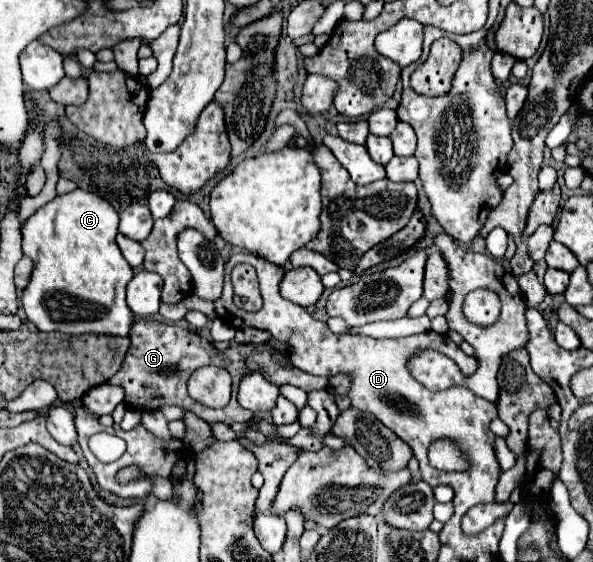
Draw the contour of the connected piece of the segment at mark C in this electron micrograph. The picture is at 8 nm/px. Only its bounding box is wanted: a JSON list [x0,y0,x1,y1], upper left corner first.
[22,188,134,336]

